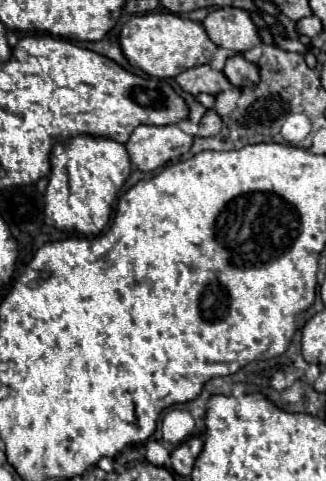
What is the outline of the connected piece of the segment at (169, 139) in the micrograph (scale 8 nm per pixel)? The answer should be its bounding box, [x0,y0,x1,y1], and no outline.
[125,126,193,172]

